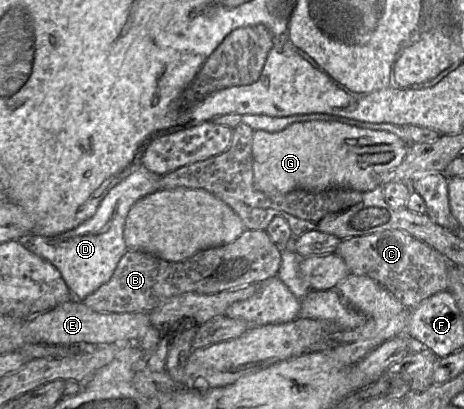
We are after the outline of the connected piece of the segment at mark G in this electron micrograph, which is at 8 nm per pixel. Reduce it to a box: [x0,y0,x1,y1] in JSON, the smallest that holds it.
[252,121,408,195]

